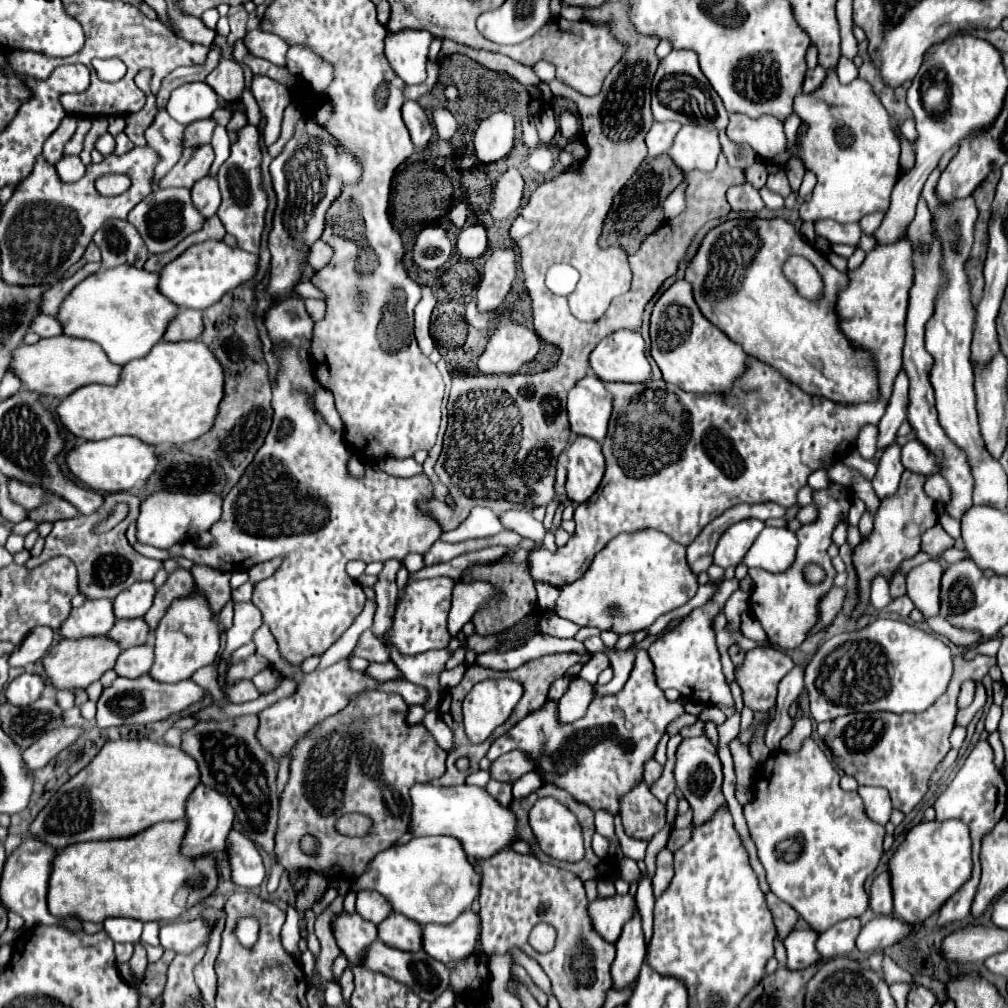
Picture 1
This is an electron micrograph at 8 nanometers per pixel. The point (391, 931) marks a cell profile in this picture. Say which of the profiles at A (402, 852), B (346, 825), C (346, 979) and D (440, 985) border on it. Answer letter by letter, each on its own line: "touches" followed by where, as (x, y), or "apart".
A: touches (407, 917)
B: apart
C: apart
D: touches (397, 948)

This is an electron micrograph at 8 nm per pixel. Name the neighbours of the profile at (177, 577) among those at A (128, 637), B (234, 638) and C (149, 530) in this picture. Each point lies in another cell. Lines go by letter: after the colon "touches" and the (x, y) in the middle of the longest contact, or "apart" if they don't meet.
A: touches (147, 625)
B: apart
C: apart

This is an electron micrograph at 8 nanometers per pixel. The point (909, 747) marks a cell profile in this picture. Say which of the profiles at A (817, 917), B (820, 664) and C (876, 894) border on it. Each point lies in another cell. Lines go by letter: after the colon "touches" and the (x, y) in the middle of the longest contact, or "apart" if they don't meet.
A: touches (834, 764)
B: touches (897, 712)
C: apart

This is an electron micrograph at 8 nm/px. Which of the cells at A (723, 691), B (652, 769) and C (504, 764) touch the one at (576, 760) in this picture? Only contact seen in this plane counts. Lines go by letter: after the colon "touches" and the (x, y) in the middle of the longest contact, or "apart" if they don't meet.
A: touches (653, 672)
B: touches (642, 767)
C: touches (521, 751)

